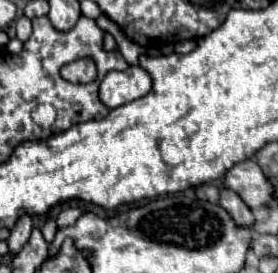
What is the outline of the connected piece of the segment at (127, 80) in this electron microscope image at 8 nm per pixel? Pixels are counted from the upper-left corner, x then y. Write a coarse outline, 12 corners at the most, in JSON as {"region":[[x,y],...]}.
{"region":[[140,66],[108,72],[104,106],[118,108],[146,96],[150,74]]}

